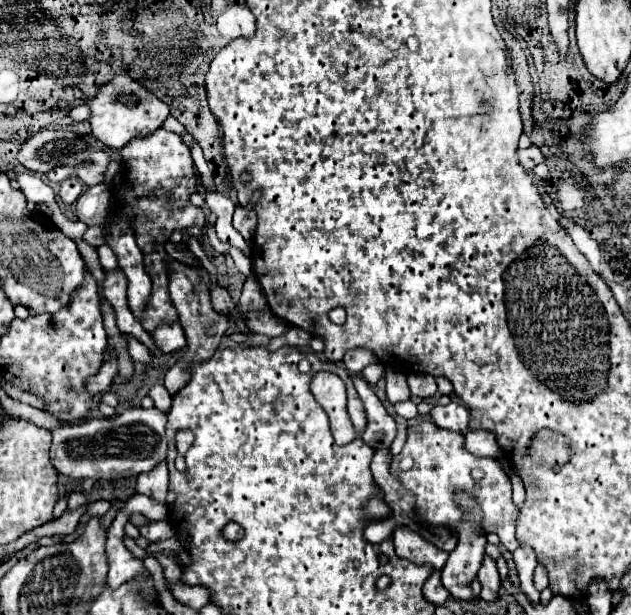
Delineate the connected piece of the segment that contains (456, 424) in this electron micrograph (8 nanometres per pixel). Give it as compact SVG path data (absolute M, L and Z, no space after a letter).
M449 403L447 407L435 405L431 411L431 419L437 423L437 427L447 431L465 433L469 427L469 411L457 403Z

